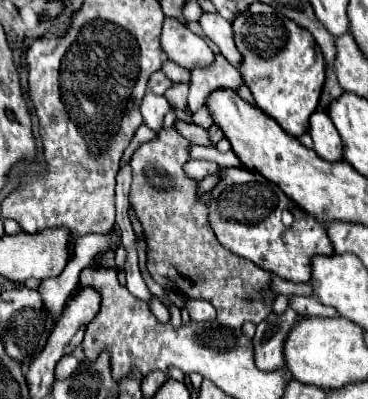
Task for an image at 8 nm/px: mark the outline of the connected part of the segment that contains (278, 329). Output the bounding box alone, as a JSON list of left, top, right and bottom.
[252,309,300,371]

